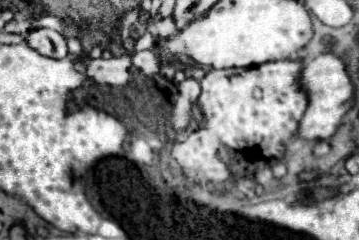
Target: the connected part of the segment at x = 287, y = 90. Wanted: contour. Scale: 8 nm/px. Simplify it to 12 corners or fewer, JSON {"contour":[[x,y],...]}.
{"contour":[[300,61],[210,69],[204,125],[168,145],[188,179],[228,183],[220,147],[282,159],[308,105]]}

